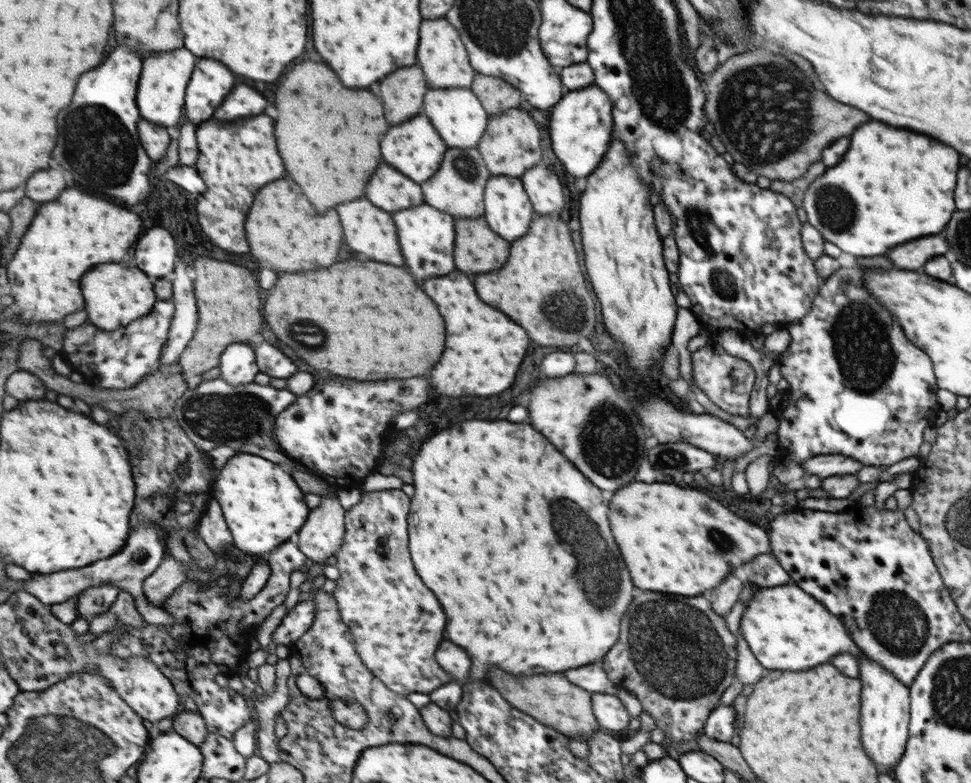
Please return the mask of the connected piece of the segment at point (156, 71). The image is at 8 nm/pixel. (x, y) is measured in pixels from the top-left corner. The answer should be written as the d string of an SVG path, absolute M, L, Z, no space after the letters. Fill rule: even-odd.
M187 48L173 50L173 54L157 53L144 59L144 70L137 95L143 119L159 126L175 126L181 122L185 92L191 81L191 74L195 70L195 64L197 56Z

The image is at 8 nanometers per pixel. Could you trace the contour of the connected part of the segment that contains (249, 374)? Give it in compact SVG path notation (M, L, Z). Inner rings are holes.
M237 342L229 345L221 357L220 369L223 377L230 385L248 385L255 380L255 376L261 372L257 362L256 348Z

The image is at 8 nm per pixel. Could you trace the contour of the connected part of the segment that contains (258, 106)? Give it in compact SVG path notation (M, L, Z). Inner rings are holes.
M239 86L233 90L233 94L225 100L225 104L217 110L219 120L233 120L239 116L257 116L263 114L267 108L267 98L251 88L251 86Z

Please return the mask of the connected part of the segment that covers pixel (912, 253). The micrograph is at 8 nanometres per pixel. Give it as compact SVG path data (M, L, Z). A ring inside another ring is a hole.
M933 236L933 238L921 238L921 242L909 242L909 246L897 246L893 254L885 254L893 262L893 266L903 268L903 270L915 270L923 266L931 256L945 254L947 244L943 238Z

